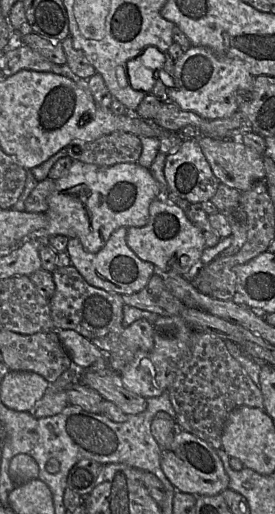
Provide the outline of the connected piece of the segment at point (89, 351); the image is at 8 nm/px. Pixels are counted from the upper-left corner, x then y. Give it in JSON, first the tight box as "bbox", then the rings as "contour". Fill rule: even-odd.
{"bbox":[57,329,108,369],"contour":[[[59,329],[57,335],[78,369],[88,369],[100,358],[107,358],[108,353],[74,330]]]}

